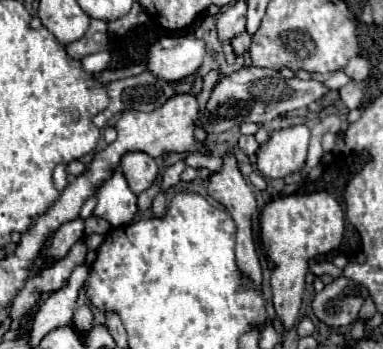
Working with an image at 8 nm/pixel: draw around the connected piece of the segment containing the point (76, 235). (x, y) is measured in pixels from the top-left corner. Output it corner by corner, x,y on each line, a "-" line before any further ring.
81,218
63,224
63,226
53,234
51,244
49,244
49,248
45,250
43,258
49,260
49,262
65,258
67,252
69,252
69,248
83,236
83,226
85,226
85,224
83,224

